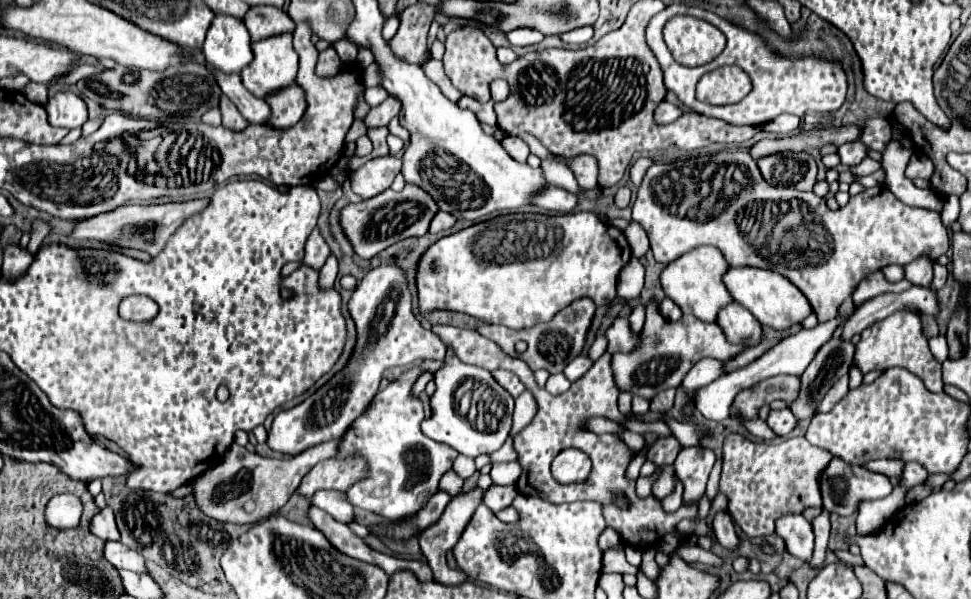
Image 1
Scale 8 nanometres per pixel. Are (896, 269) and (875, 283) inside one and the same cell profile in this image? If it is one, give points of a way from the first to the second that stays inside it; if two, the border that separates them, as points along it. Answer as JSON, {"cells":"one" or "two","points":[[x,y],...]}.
{"cells":"two","points":[[881,270],[884,273],[886,280],[889,280],[890,282],[896,283],[901,282],[903,279],[905,279]]}

